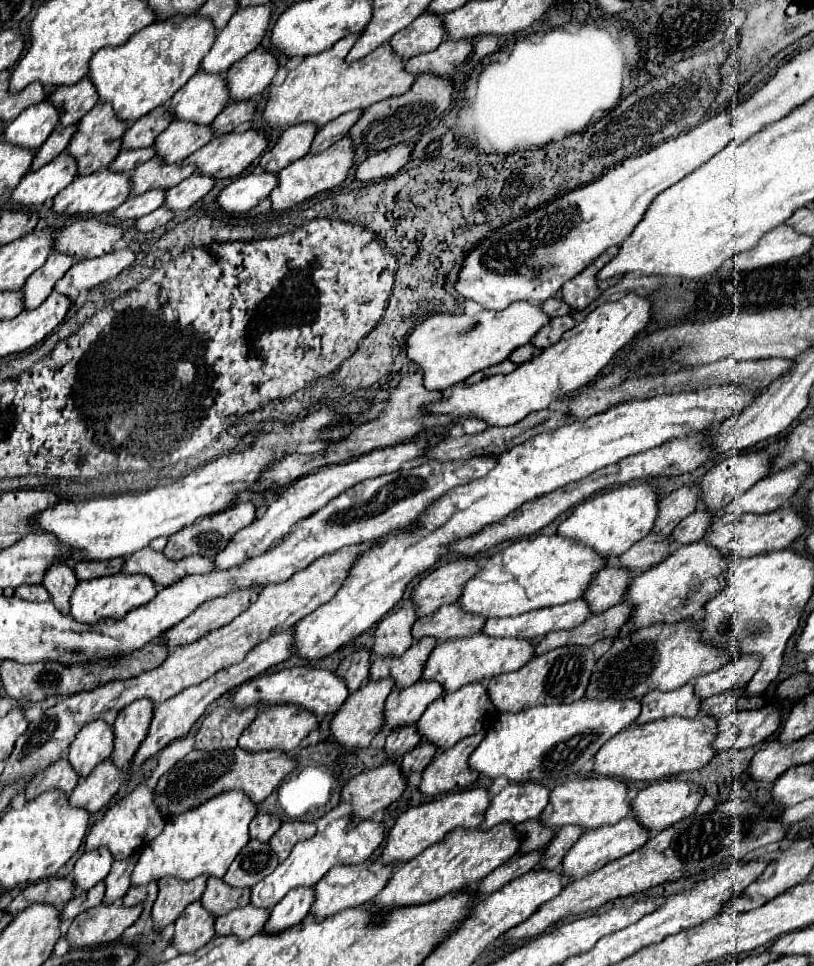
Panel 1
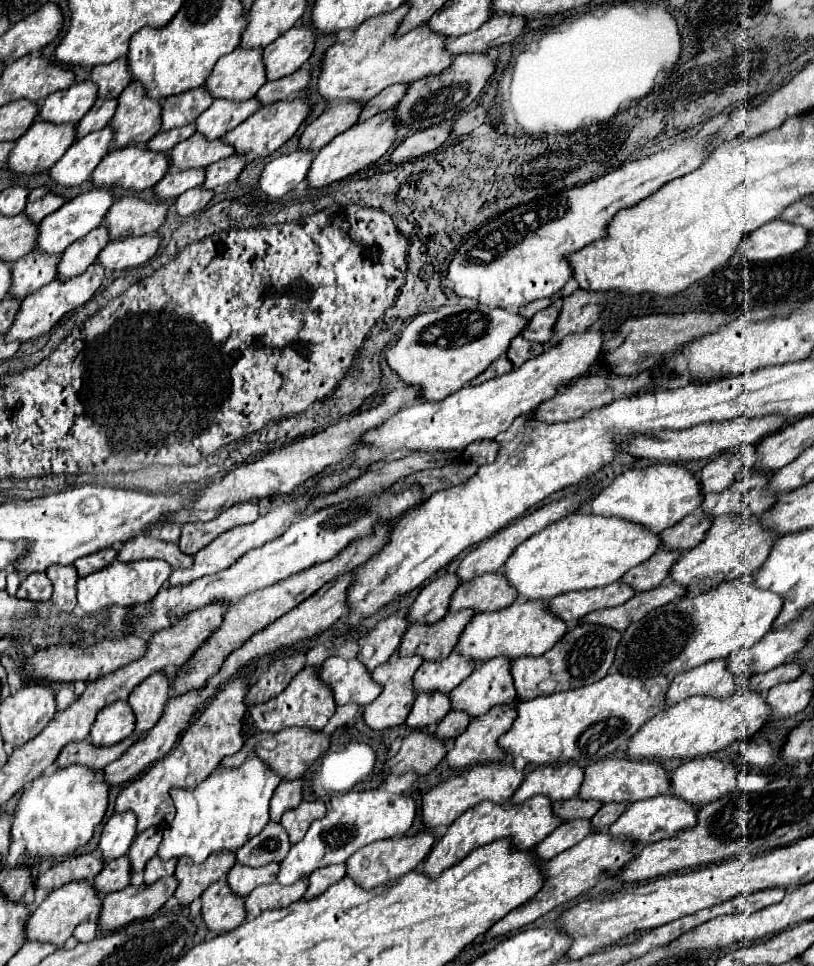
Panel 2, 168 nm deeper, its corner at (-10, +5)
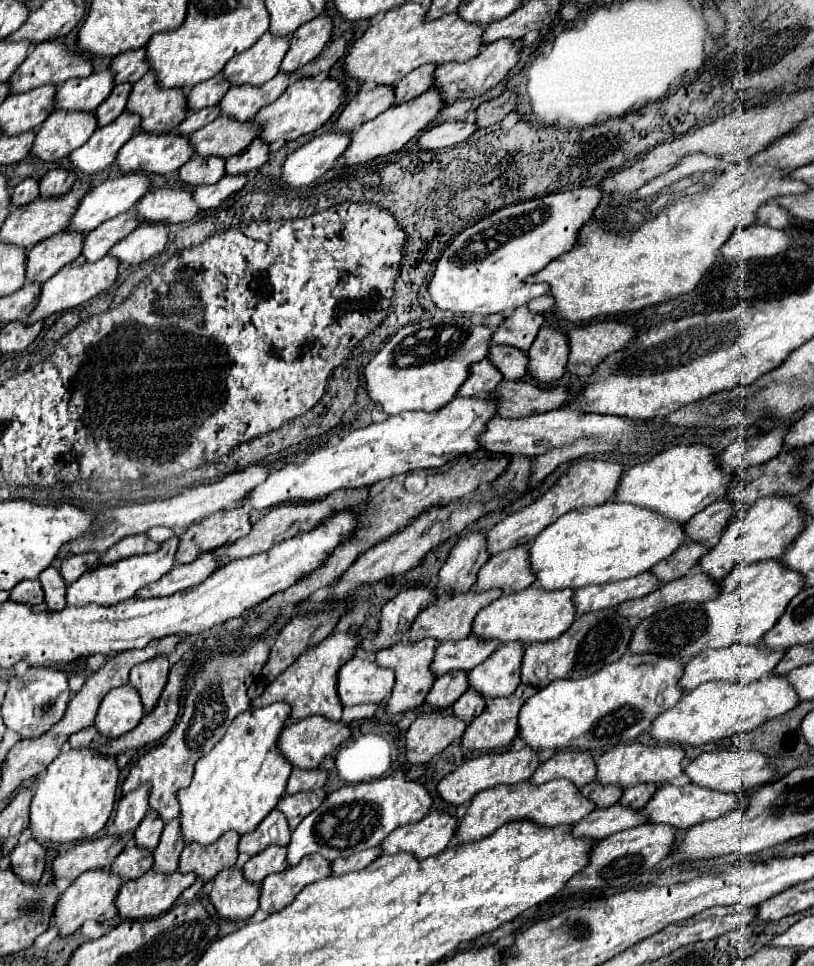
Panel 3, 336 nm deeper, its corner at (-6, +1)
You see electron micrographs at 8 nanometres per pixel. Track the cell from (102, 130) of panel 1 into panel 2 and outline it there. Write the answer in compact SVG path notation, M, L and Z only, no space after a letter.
M131 82L117 98L117 110L109 122L113 132L113 148L145 144L159 132L159 104L143 96L143 88Z

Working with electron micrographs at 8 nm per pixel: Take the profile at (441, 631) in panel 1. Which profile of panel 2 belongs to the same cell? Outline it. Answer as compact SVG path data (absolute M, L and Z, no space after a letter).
M483 574L467 584L461 584L449 602L449 612L471 608L475 614L497 612L515 602L515 592L509 592L503 574Z

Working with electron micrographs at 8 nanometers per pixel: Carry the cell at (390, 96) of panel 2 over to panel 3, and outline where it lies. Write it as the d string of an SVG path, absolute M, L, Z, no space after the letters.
M425 64L425 66L419 66L417 70L413 70L411 74L407 74L403 80L399 80L395 104L407 102L407 100L427 92L435 82L435 68L437 68L437 64Z

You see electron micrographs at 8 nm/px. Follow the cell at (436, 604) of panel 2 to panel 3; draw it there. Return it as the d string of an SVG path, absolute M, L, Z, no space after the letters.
M469 532L451 548L447 562L439 572L439 582L435 590L469 590L477 580L479 568L487 560L487 534Z

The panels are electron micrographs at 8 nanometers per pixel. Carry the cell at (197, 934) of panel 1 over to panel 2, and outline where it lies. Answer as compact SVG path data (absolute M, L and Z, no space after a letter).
M225 878L211 884L203 892L201 900L203 900L201 916L211 932L227 932L245 922L243 900L233 896Z

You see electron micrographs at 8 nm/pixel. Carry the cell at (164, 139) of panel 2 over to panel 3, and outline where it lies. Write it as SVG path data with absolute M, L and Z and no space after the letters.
M221 106L201 108L201 110L189 114L189 116L183 120L183 124L179 124L177 132L179 132L179 134L185 134L185 136L191 136L195 130L199 130L199 128L203 128L205 124L213 122L213 120L219 116L219 112L221 112Z

